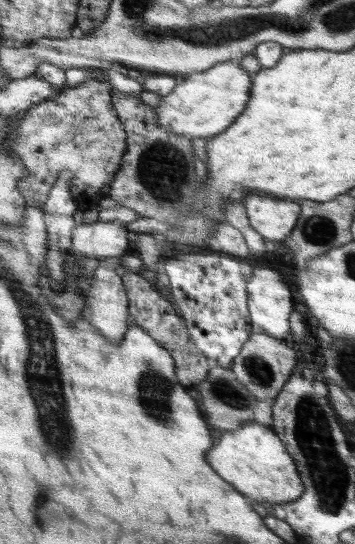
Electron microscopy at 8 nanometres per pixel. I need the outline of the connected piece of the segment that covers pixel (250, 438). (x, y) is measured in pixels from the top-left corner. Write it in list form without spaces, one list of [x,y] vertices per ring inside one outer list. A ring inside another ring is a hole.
[[[252,421],[243,423],[238,429],[219,431],[218,441],[209,453],[206,459],[214,463],[214,471],[258,503],[267,506],[286,504],[296,502],[305,494],[305,484],[297,470],[296,460],[289,454],[284,441],[268,426]]]

